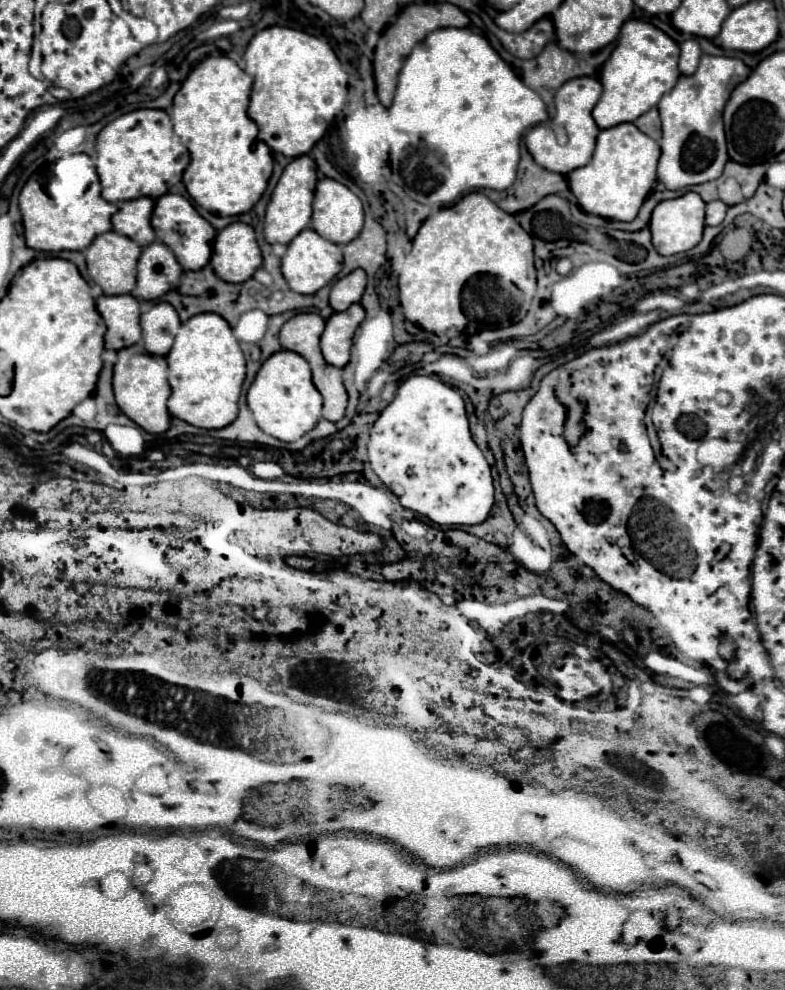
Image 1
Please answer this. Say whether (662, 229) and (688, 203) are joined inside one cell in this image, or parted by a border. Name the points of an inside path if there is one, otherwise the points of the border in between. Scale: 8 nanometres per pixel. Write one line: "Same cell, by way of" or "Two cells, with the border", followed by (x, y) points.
Same cell, by way of (676, 213)

